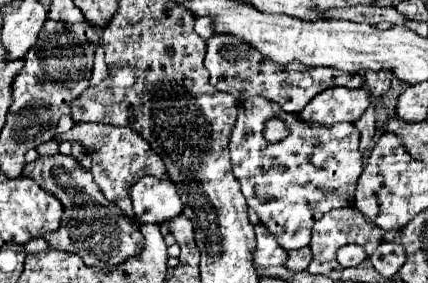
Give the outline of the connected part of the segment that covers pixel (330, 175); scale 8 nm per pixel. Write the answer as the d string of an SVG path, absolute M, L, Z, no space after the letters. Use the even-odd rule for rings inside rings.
M262 96L248 98L238 106L238 120L230 136L232 170L242 184L246 204L254 208L260 222L284 250L308 246L314 222L332 208L354 206L354 190L362 174L358 140L360 134L354 124L340 122L330 130L302 126L294 114L286 114L276 102ZM272 118L284 120L290 132L274 144L264 138L264 126Z

